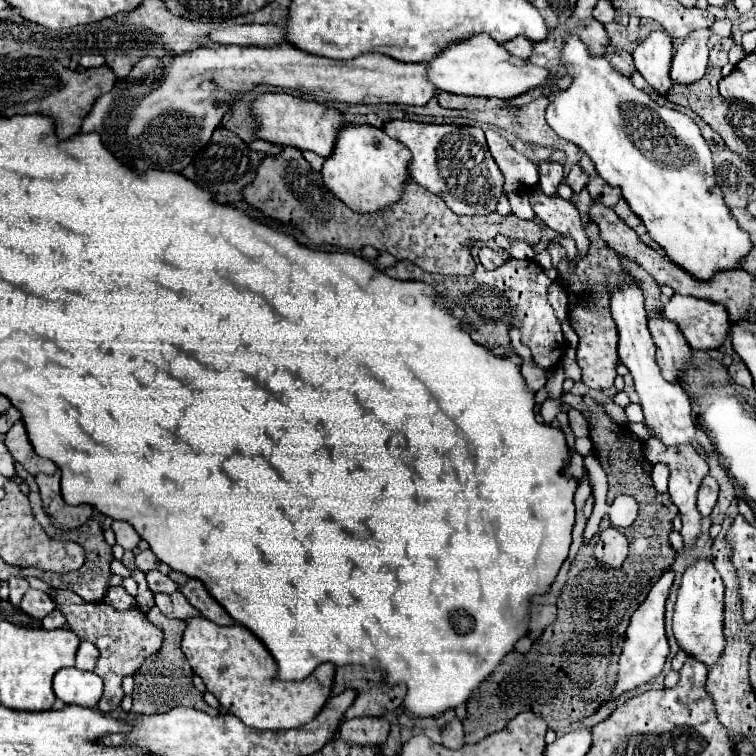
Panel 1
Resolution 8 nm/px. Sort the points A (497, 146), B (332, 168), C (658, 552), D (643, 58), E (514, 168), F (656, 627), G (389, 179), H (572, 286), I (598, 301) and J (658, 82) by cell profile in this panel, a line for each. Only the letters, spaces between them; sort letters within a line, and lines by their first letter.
A E
B G
C
D J
F
H I

